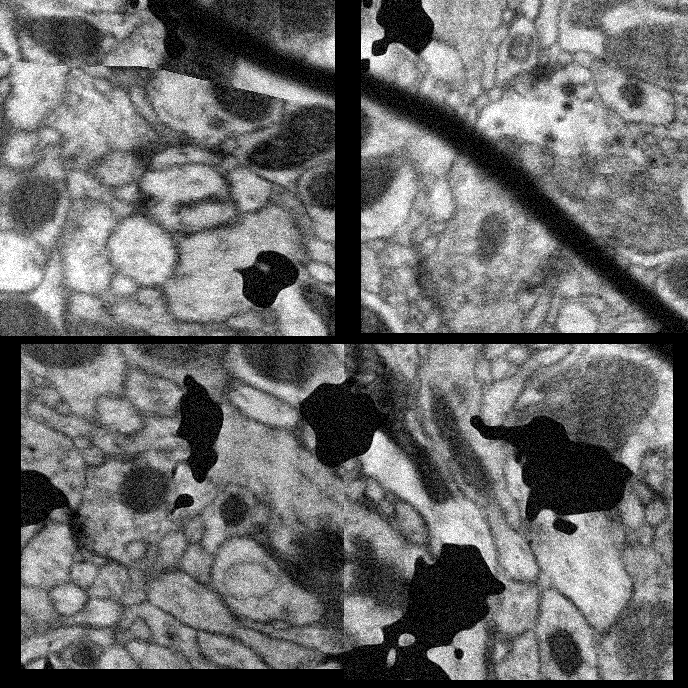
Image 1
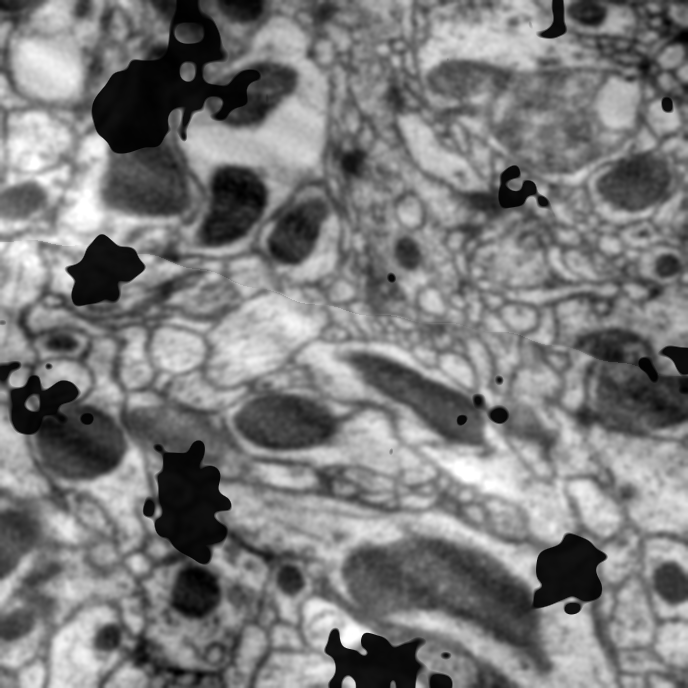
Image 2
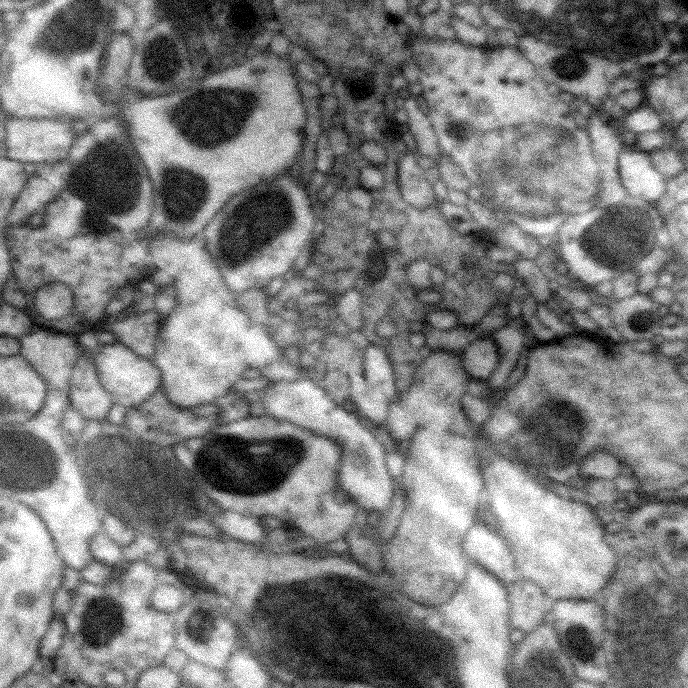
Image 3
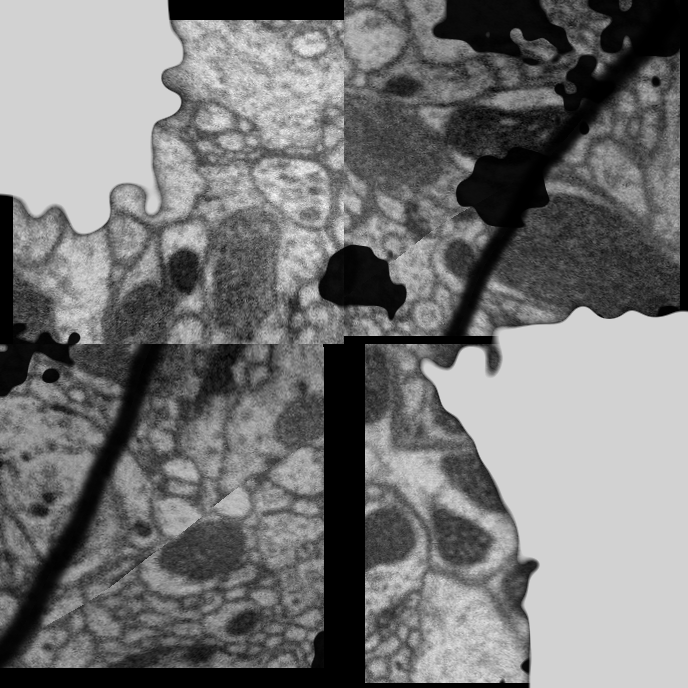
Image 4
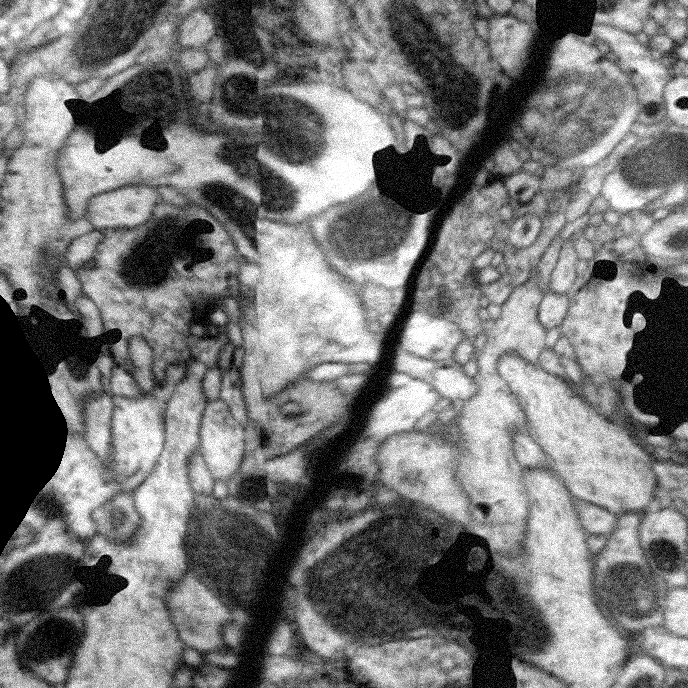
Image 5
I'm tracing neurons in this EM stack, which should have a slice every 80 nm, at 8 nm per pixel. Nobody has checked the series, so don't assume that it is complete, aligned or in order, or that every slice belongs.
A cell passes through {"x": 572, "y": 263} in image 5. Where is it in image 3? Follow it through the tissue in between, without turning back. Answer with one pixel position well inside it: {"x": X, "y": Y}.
{"x": 510, "y": 339}

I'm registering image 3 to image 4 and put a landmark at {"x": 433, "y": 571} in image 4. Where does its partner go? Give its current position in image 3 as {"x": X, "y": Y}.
{"x": 158, "y": 218}

